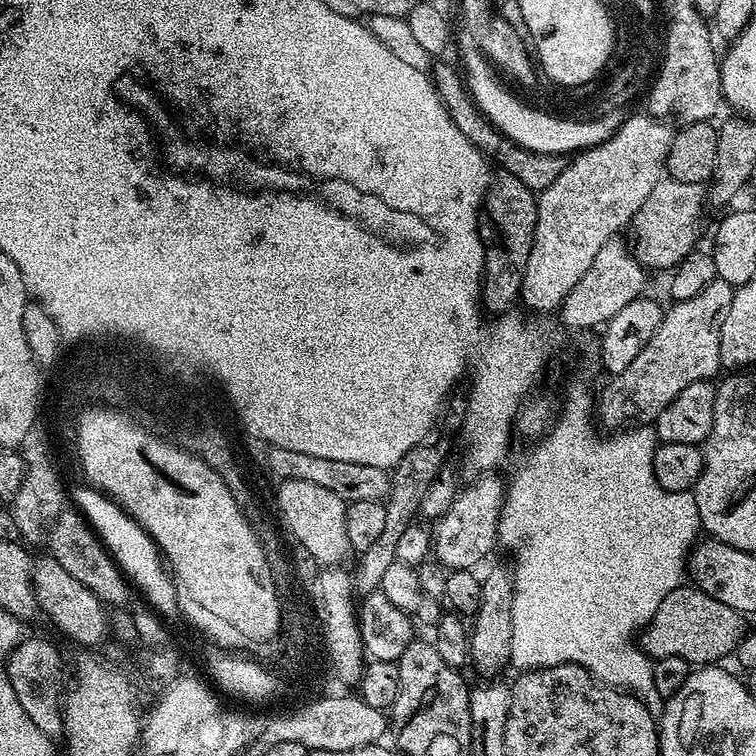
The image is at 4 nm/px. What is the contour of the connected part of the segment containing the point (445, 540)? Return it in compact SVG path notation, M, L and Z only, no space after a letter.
M486 472L482 477L474 481L466 490L461 489L451 506L444 515L437 519L434 532L431 533L431 545L433 559L437 560L448 571L458 569L472 570L480 563L497 545L497 523L500 520L501 507L504 504L505 481L500 480L497 473Z

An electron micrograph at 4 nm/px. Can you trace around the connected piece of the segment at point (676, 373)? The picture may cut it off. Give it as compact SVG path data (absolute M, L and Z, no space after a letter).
M717 278L710 282L694 298L677 300L664 313L654 338L638 350L638 358L626 366L626 370L615 373L612 380L600 392L600 400L595 401L594 416L608 430L620 430L625 426L648 426L694 382L711 381L716 371L721 371L720 339L722 322L730 302L734 302L736 288L725 280Z

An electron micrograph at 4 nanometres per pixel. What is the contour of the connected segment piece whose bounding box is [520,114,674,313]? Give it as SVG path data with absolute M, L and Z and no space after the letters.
M651 114L643 115L630 117L620 129L617 127L607 140L573 155L565 163L562 174L558 174L558 178L554 178L554 182L550 182L550 186L546 186L546 190L539 193L536 202L538 206L538 226L534 230L534 246L530 250L530 259L526 262L526 274L522 278L522 286L520 287L520 300L526 307L533 308L536 312L555 313L560 305L564 303L564 299L570 294L570 290L574 290L574 286L578 286L578 278L582 278L582 274L586 274L586 270L590 270L590 262L594 262L594 258L598 255L598 250L602 250L602 246L606 246L606 242L619 237L623 228L625 231L631 225L632 219L638 214L638 210L642 206L642 202L646 202L647 196L650 195L650 190L654 190L654 186L665 175L674 128L668 125L671 123L665 122L663 119Z

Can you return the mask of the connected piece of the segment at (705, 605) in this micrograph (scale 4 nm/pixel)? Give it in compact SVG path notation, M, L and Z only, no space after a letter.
M681 586L662 598L662 606L654 610L647 628L643 629L642 647L656 660L680 656L692 666L712 666L723 656L731 657L738 642L746 634L745 617L738 610L710 598L701 588Z

